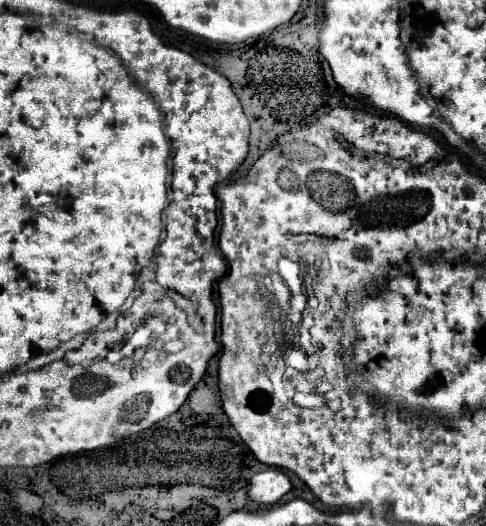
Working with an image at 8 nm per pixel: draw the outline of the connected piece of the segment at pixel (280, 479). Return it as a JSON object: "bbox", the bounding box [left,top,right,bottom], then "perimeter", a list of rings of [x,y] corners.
{"bbox":[248,470,292,506],"perimeter":[[[264,470],[252,476],[248,486],[248,498],[258,506],[272,506],[276,504],[288,490],[292,488],[290,478],[282,470]]]}

